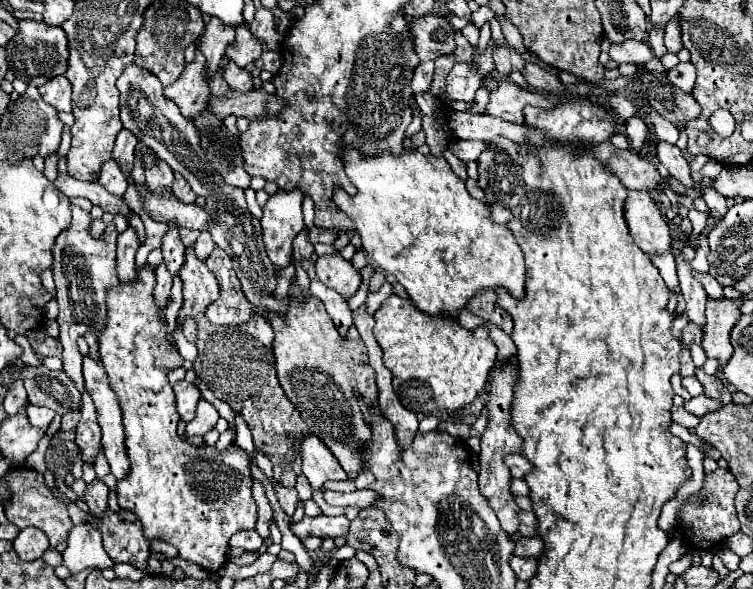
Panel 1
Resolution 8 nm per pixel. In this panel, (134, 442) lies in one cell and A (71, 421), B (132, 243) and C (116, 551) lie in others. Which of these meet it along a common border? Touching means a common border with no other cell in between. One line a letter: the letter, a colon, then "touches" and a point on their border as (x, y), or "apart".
A: apart
B: touches (132, 279)
C: touches (139, 520)

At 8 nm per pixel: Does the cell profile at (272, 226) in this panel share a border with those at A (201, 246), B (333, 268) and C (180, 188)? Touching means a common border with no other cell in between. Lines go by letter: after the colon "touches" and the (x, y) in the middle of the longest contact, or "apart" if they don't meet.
A: apart
B: apart
C: apart

